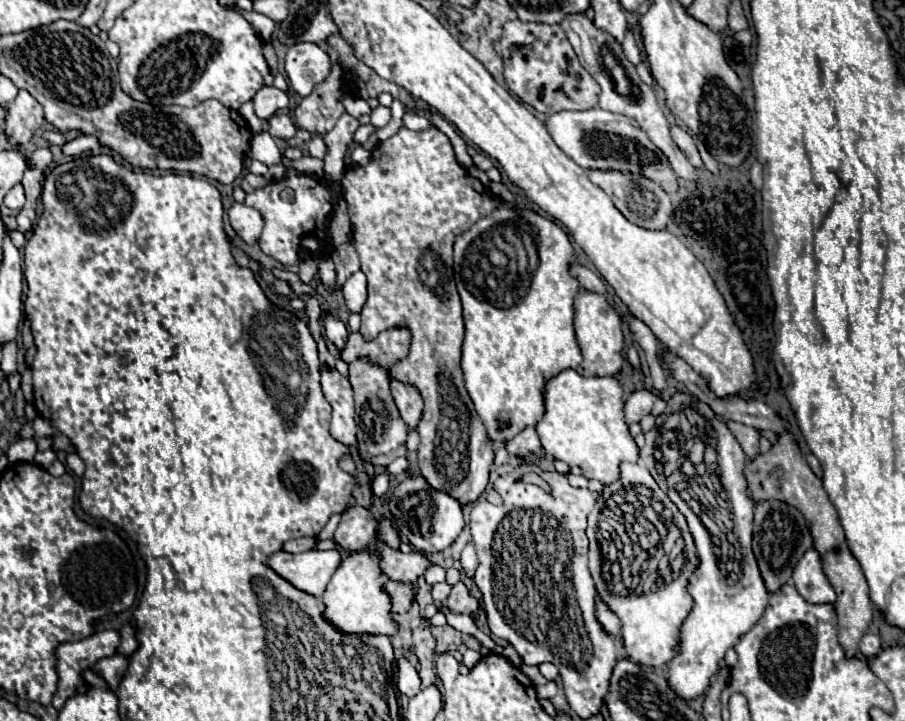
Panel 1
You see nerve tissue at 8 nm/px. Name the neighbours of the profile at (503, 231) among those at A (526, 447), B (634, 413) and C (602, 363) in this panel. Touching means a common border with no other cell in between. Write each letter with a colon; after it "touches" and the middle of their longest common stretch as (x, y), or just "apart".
A: touches (518, 433)
B: apart
C: touches (574, 330)

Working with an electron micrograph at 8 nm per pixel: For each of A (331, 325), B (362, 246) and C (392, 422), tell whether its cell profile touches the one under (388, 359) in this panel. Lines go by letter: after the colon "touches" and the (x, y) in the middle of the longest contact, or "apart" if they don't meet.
A: touches (346, 342)
B: touches (387, 330)
C: touches (370, 360)

